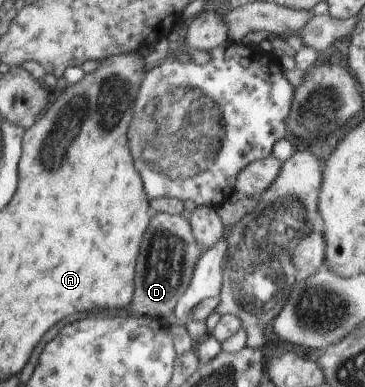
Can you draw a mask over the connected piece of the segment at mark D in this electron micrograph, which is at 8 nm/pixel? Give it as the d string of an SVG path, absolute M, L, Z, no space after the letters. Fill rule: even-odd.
M157 214L149 228L145 230L145 238L141 242L137 270L135 270L135 296L125 308L131 310L131 315L147 316L165 320L173 312L181 295L191 282L194 268L199 257L203 254L202 246L193 236L187 214ZM155 260L155 266L153 266Z

